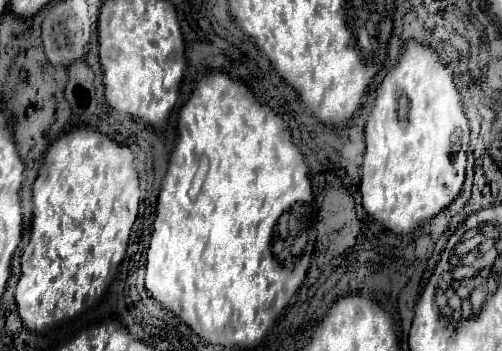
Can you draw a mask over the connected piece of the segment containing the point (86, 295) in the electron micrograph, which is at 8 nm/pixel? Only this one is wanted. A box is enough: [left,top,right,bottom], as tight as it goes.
[16,127,140,331]

